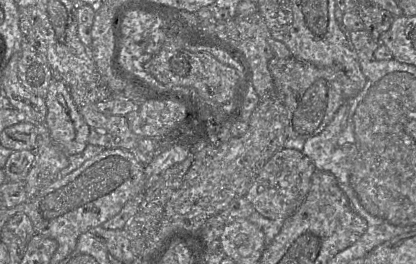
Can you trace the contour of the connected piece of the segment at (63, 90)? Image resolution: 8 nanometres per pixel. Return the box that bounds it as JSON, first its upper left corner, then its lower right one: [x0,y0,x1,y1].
[45,79,89,155]

